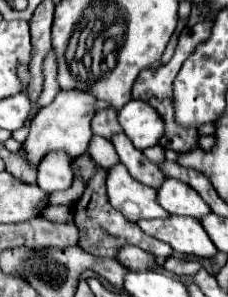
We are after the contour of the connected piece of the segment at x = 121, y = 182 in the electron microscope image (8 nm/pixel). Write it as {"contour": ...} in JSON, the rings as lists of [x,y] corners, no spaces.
{"contour":[[[125,165],[109,169],[107,193],[109,193],[109,203],[133,223],[137,223],[139,219],[169,217],[169,213],[157,203],[157,191],[133,179]]]}

